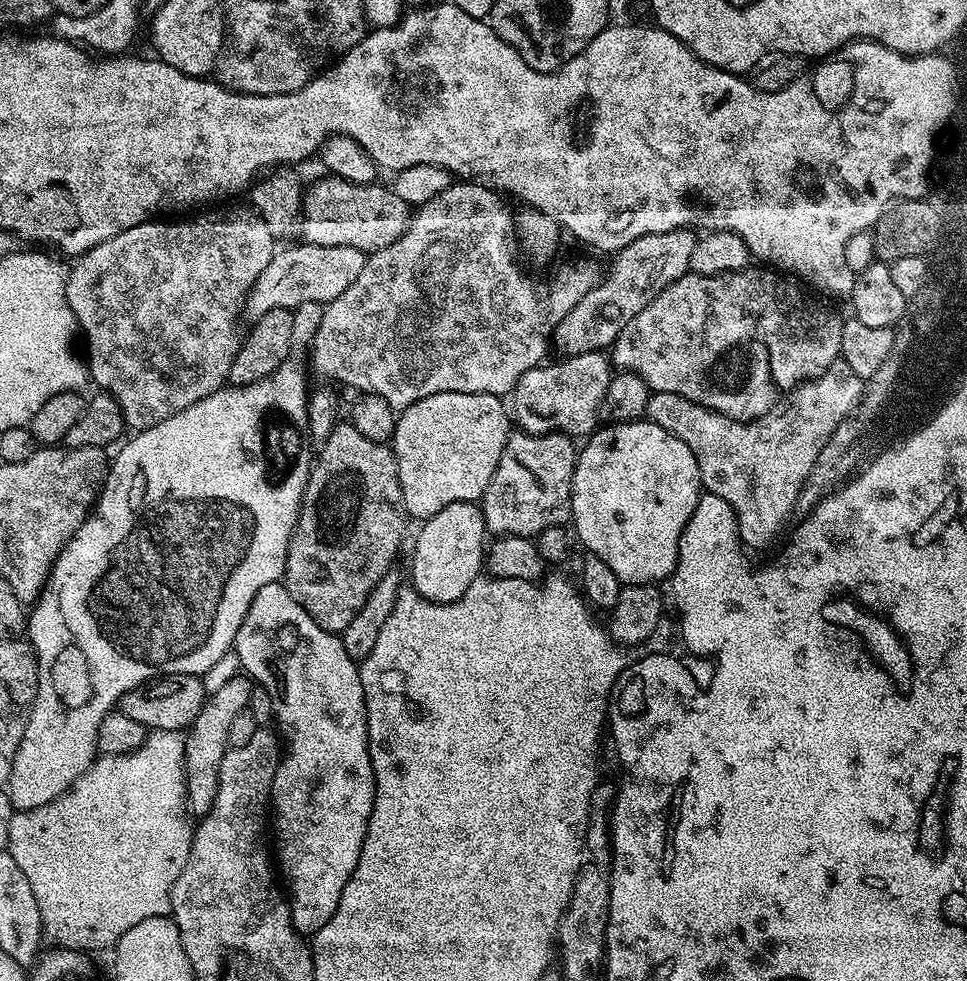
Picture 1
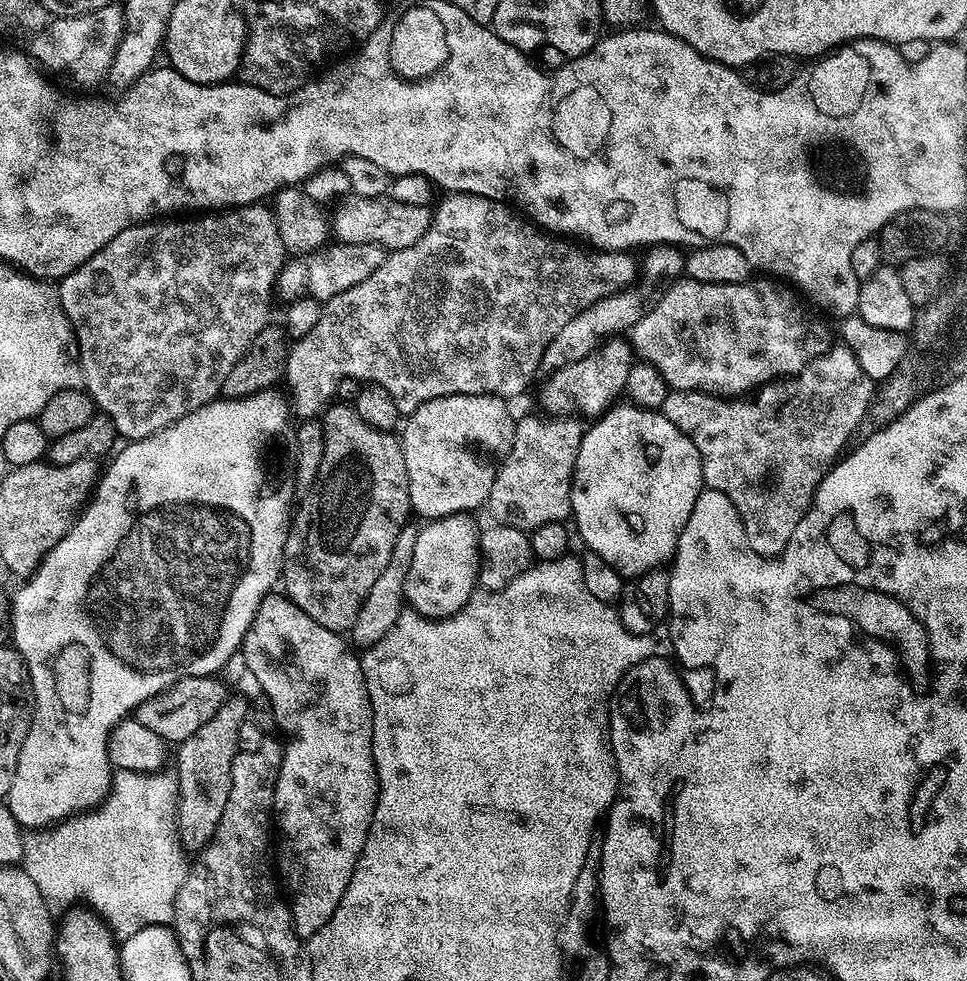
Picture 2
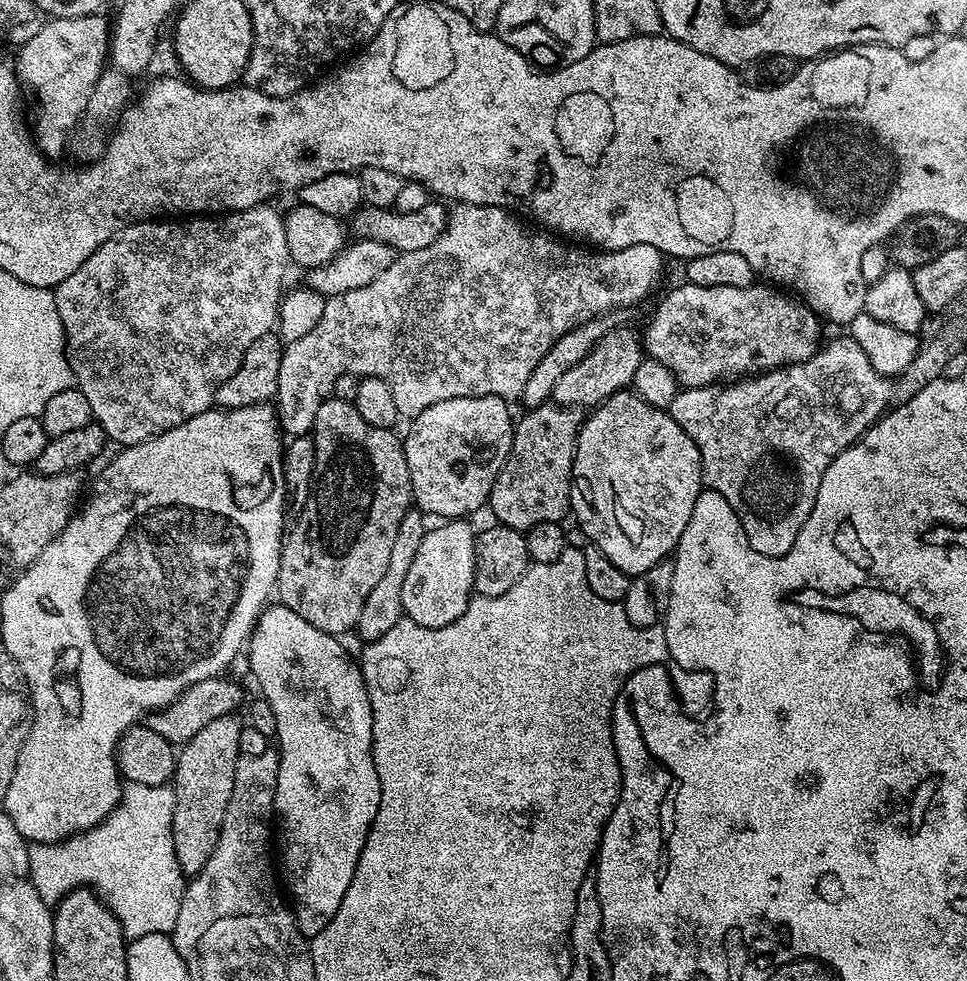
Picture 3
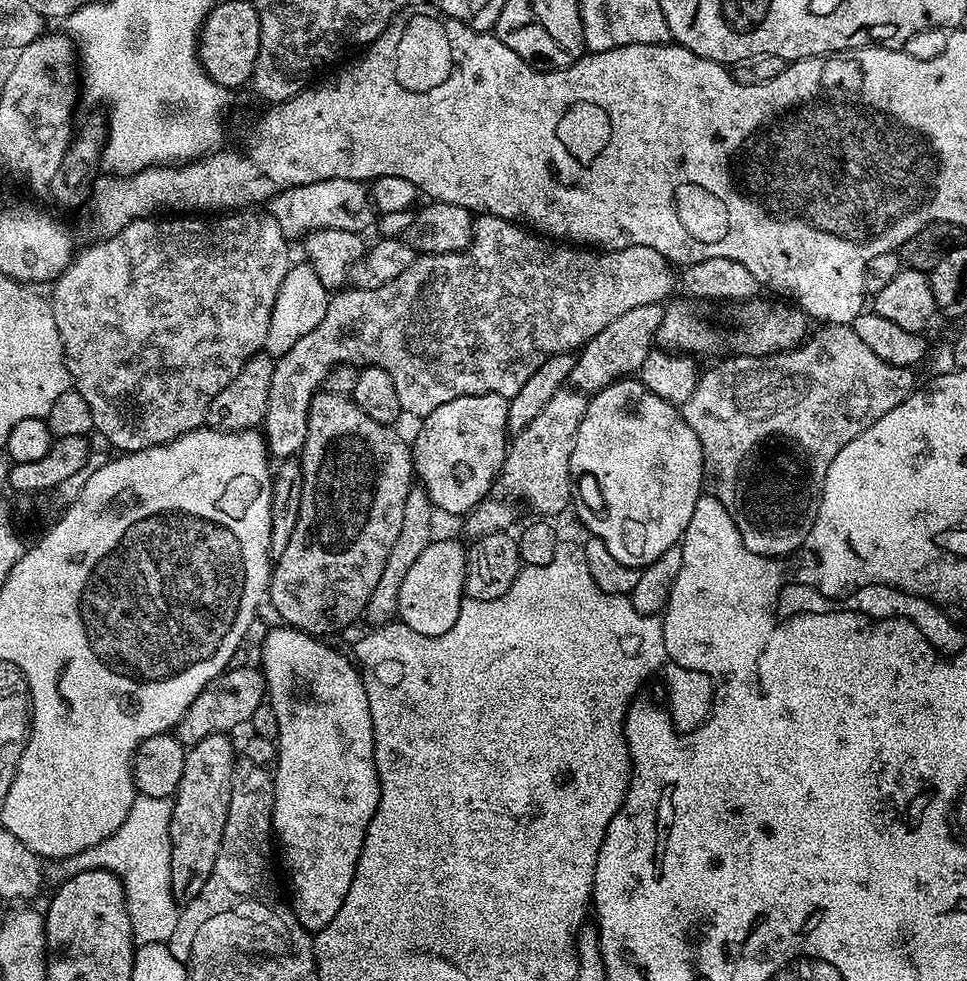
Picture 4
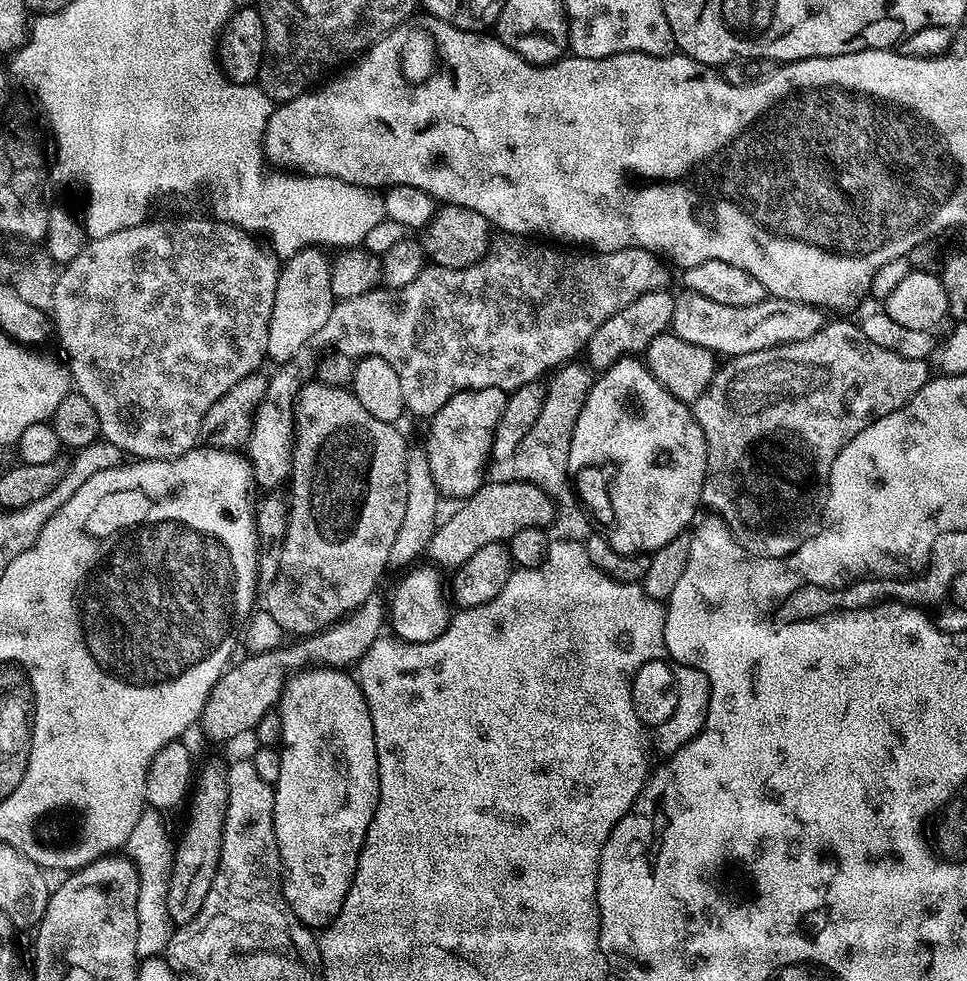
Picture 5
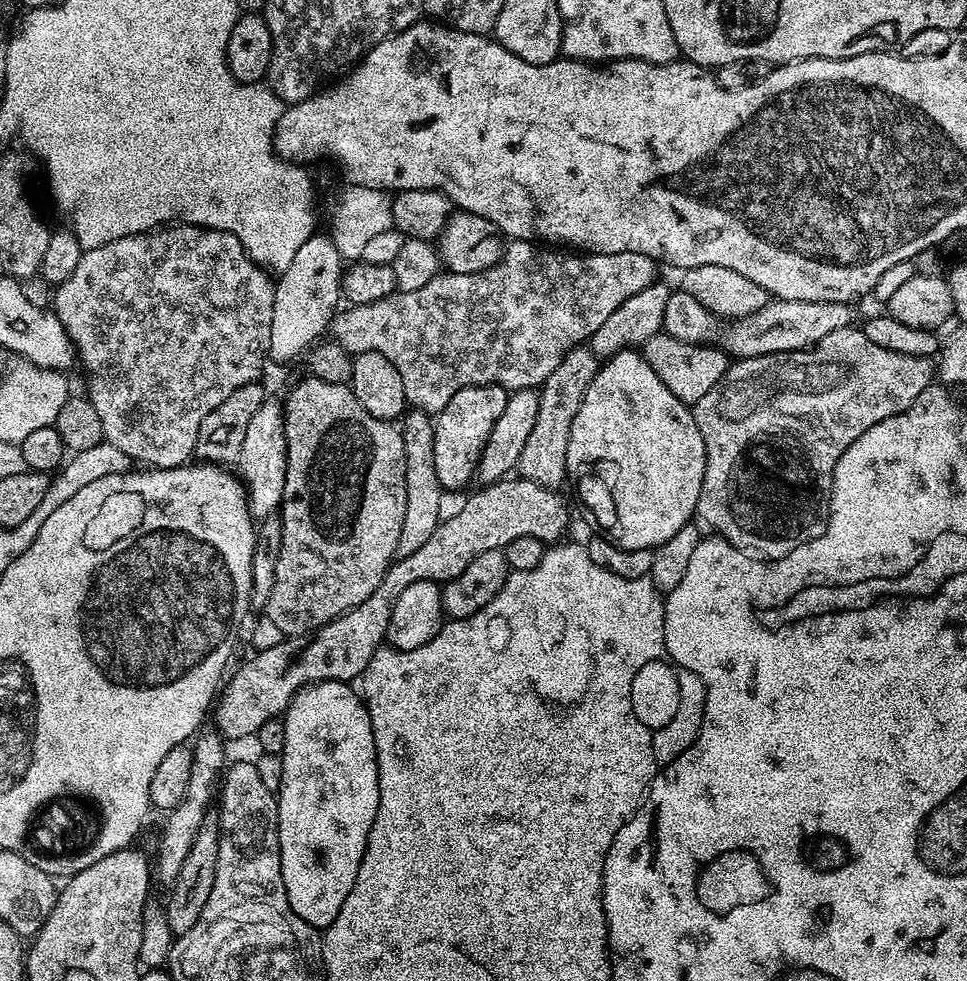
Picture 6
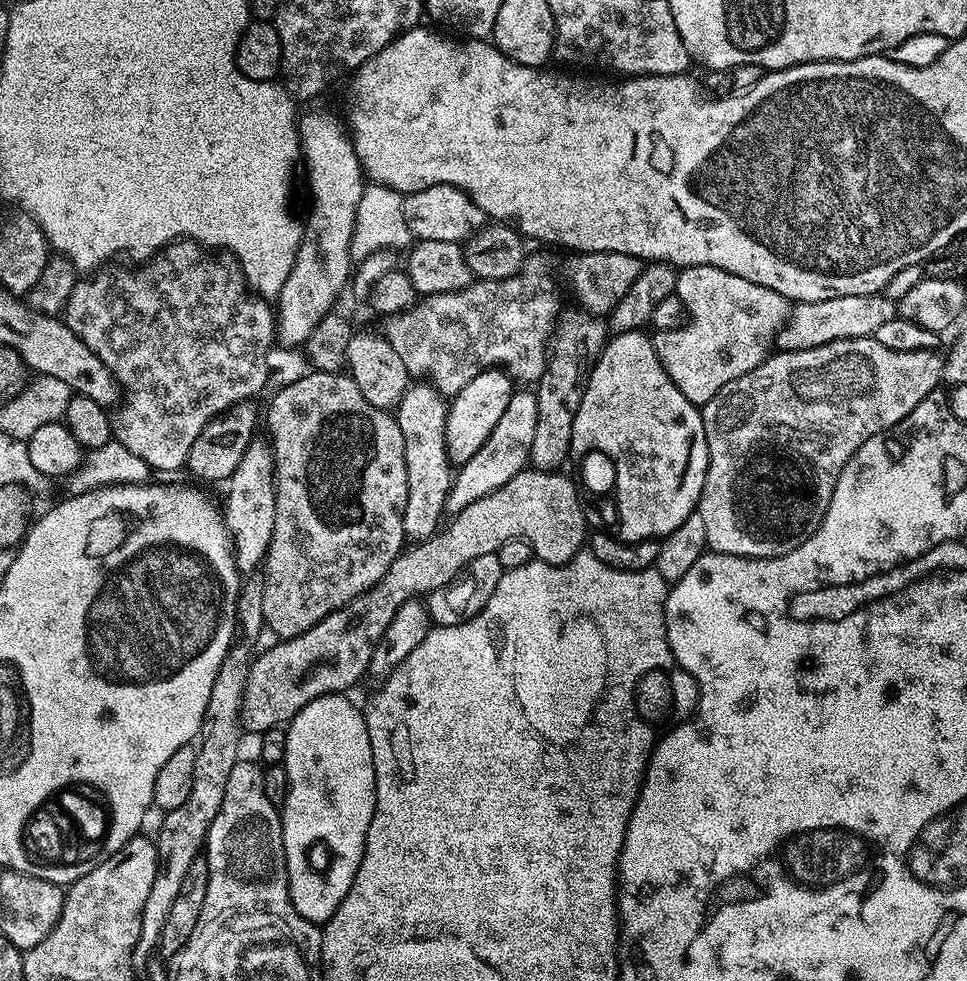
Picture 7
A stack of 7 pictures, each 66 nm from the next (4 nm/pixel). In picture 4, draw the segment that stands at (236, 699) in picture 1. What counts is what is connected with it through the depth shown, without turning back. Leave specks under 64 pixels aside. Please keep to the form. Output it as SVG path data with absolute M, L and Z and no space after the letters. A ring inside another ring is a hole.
M223 732L210 734L184 753L182 782L178 782L170 818L170 882L178 902L195 899L202 892L222 846L238 763L238 748L232 745L232 738Z

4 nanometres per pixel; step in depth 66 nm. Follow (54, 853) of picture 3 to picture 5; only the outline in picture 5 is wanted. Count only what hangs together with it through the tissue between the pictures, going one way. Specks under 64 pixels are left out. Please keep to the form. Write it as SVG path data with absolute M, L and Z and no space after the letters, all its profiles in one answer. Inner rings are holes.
M145 810L138 818L138 824L134 830L130 830L130 838L126 845L126 856L136 867L137 878L140 880L138 886L138 946L137 957L147 958L160 956L165 951L174 931L174 925L170 918L170 910L166 910L166 890L168 889L168 873L172 871L172 853L174 851L173 837L168 837L168 828L159 811Z

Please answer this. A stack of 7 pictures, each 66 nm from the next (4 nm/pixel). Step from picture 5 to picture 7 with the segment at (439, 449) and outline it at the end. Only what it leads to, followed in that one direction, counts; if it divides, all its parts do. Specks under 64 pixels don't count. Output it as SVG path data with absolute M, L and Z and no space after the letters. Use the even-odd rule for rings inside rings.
M490 368L487 372L478 374L478 378L466 382L460 393L451 397L444 438L448 459L453 465L459 466L470 462L470 458L474 458L474 454L482 450L482 442L486 442L486 438L494 434L494 426L498 426L498 418L502 418L513 391L512 377L499 368Z

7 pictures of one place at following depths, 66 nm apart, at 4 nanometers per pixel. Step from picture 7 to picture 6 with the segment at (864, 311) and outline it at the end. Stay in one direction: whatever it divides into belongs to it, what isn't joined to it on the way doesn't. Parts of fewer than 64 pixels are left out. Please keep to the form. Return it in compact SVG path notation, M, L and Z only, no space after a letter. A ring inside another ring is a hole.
M775 299L754 314L735 319L723 336L721 345L731 357L739 359L764 356L767 353L800 351L811 348L836 329L849 327L853 323L852 310L851 305L844 303Z

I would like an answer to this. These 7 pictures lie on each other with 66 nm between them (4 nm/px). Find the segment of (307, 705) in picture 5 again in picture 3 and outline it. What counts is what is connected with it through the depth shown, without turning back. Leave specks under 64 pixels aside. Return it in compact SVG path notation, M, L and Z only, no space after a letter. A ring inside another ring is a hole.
M272 602L265 607L264 611L260 613L259 618L256 620L256 624L252 628L252 634L248 637L246 645L246 656L248 652L248 664L252 667L252 676L256 679L256 684L260 687L258 690L259 695L264 698L266 702L270 704L272 710L274 710L275 721L277 722L277 732L275 739L280 740L278 743L278 751L280 753L280 765L278 766L278 786L276 787L276 806L274 809L275 815L278 817L278 824L284 827L284 832L290 839L284 844L284 876L288 879L288 888L292 891L292 896L296 899L294 903L294 915L296 917L296 925L300 931L300 935L305 938L311 938L322 934L322 930L326 930L326 926L330 926L330 922L334 918L334 914L338 914L338 906L342 906L342 898L346 898L346 890L350 890L350 878L354 878L354 870L358 866L358 858L362 854L362 846L366 842L368 837L368 831L370 826L374 822L374 814L378 814L378 806L380 805L380 783L378 782L378 770L374 766L374 754L372 753L372 707L370 706L370 698L368 697L368 687L364 681L364 674L360 670L359 663L355 659L351 660L348 657L346 649L340 645L341 641L335 636L326 634L322 630L318 630L314 626L310 626L310 622L306 622L306 618L302 618L302 614L294 614L294 610L290 610L284 604L279 602Z

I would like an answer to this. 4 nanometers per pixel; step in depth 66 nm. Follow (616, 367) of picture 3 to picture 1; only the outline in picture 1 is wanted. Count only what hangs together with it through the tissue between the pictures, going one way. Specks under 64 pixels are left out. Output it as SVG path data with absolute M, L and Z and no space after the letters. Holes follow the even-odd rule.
M607 351L587 352L561 359L561 364L541 363L539 368L526 370L518 378L516 387L510 393L510 412L518 423L519 431L541 436L547 432L563 432L573 438L587 438L596 431L600 420L600 407L604 401L606 388L614 375L614 365Z

